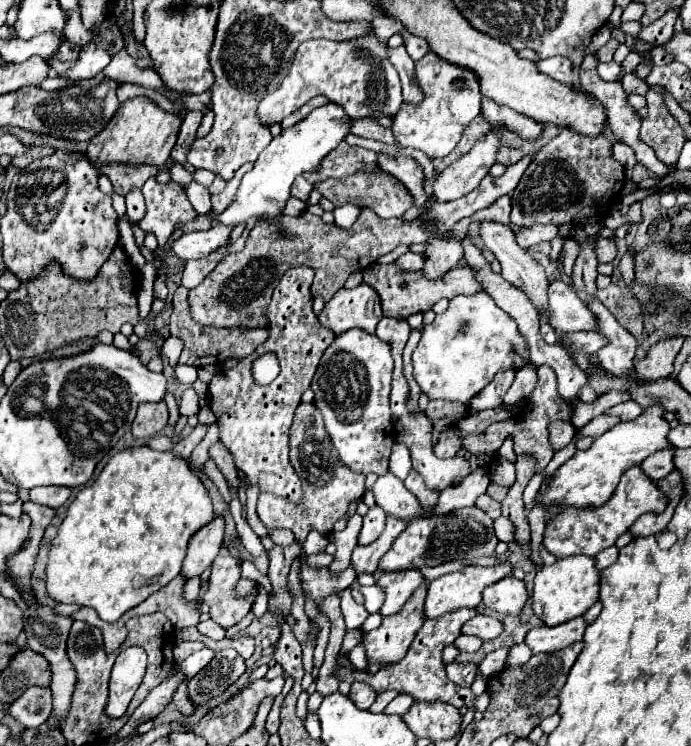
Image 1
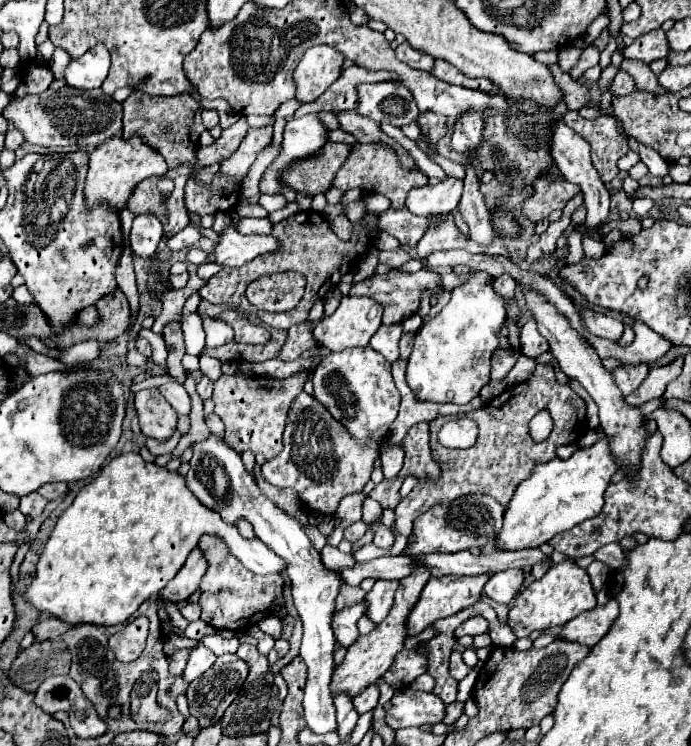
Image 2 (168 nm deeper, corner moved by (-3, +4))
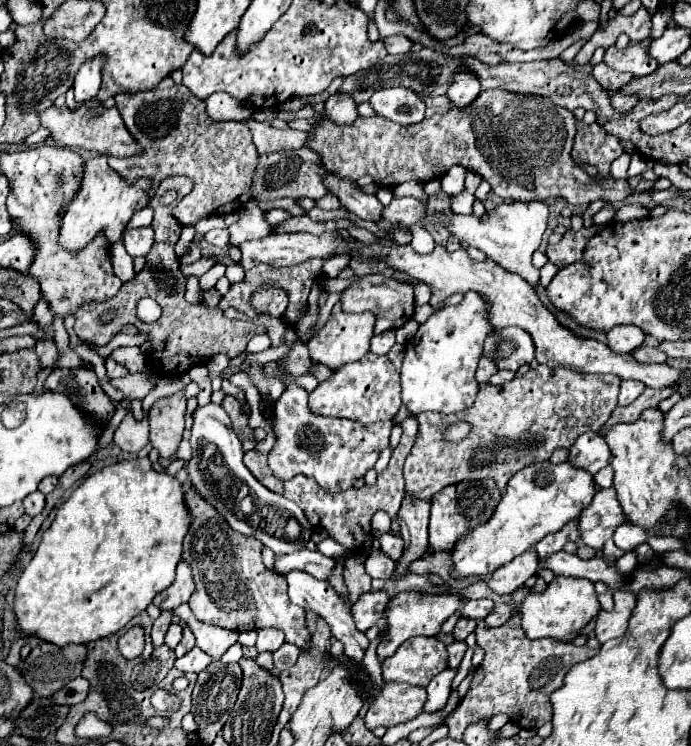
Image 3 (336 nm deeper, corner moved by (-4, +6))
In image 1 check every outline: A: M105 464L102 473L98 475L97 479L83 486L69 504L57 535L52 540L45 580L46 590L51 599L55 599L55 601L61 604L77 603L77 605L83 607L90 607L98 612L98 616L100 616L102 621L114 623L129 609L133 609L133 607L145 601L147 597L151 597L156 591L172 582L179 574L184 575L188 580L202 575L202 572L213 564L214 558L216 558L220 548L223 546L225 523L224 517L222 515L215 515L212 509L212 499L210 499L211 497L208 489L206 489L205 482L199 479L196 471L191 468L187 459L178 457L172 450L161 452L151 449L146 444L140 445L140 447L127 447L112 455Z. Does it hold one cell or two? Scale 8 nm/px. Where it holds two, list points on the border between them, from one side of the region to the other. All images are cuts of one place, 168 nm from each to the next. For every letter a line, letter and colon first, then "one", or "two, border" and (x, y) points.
A: two, border (214, 513), (189, 539), (180, 570), (181, 573)

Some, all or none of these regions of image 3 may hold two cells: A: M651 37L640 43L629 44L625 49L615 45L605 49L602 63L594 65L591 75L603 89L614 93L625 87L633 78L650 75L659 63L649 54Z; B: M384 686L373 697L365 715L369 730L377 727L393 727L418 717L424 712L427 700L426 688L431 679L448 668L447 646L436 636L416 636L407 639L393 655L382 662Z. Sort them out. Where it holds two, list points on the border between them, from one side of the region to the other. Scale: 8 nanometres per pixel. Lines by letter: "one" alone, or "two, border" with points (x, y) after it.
A: two, border (602, 62), (605, 62), (613, 69), (629, 73), (633, 77)
B: two, border (384, 682), (408, 682), (424, 688)

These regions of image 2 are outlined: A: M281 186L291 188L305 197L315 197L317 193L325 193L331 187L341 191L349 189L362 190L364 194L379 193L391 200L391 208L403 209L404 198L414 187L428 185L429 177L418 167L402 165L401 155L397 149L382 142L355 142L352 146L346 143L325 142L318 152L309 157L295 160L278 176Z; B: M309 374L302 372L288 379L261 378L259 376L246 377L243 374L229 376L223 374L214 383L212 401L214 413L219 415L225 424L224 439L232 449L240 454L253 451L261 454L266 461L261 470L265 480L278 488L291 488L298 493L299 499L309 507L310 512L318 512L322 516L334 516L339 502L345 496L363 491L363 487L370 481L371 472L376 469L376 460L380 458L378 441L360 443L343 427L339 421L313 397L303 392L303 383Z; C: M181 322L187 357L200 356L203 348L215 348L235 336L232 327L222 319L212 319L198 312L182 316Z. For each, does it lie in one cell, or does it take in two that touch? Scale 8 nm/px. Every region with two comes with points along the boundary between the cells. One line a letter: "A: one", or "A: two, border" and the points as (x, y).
A: two, border (351, 146), (346, 158), (332, 178), (332, 186)
B: two, border (302, 392), (290, 403), (287, 409), (281, 435), (282, 448), (275, 456), (266, 459)
C: two, border (199, 313), (198, 316), (202, 321), (202, 329), (205, 335), (204, 347)

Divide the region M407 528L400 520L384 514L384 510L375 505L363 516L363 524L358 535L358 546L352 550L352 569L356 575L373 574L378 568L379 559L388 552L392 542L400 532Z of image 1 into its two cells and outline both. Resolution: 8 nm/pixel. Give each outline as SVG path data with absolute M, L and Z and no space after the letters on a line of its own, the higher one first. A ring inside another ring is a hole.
M378 505L369 509L363 516L363 524L357 539L358 544L366 546L380 537L385 528L386 518L387 515L384 514L384 510Z
M387 516L385 528L380 537L376 538L373 543L366 546L359 544L352 550L350 565L356 571L356 575L361 573L373 574L377 570L379 559L384 555L384 552L389 551L397 535L400 535L400 532L406 528L407 524Z

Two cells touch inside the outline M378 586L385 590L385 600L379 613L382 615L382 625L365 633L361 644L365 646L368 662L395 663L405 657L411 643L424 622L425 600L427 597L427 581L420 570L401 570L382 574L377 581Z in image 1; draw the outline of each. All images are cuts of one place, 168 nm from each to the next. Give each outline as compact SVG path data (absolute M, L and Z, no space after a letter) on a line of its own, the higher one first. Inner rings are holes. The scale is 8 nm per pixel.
M411 569L384 573L377 584L385 590L384 604L379 610L384 618L400 610L416 589L428 583L420 570Z
M422 584L421 588L416 589L410 596L406 604L393 615L382 618L382 625L377 629L365 633L361 644L365 646L368 662L390 662L395 663L405 657L411 643L416 637L424 622L427 620L425 615L425 600L427 597L427 584Z

